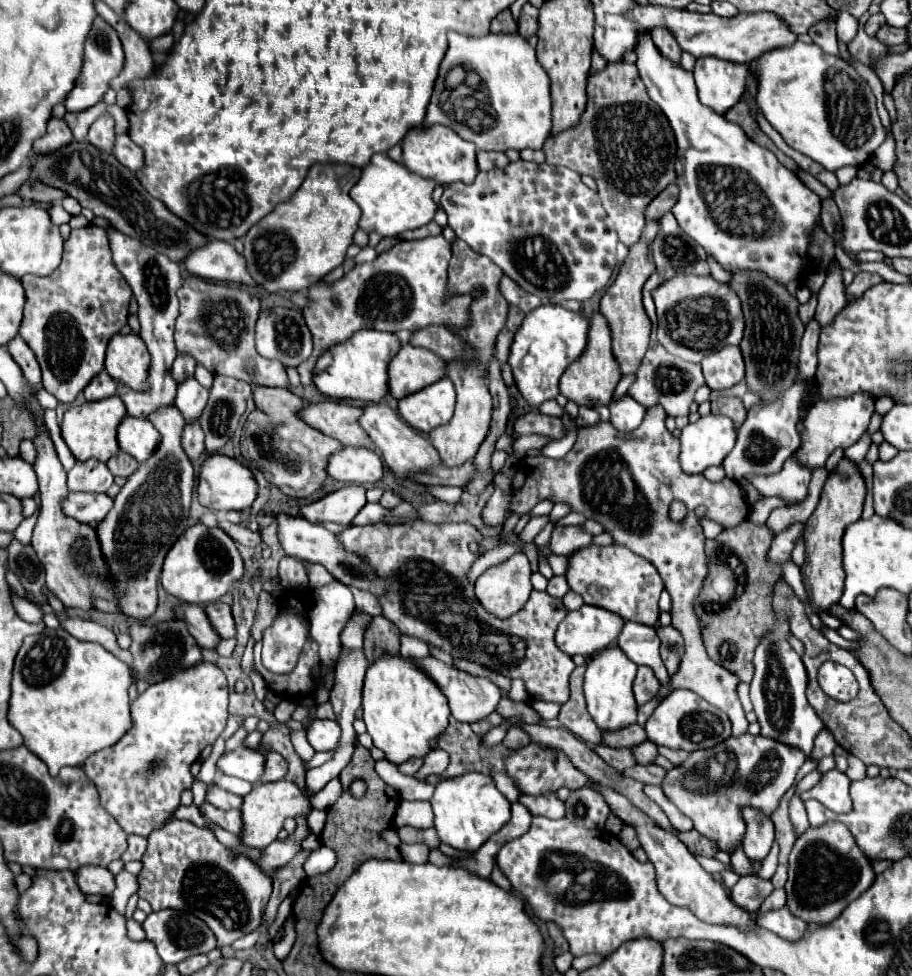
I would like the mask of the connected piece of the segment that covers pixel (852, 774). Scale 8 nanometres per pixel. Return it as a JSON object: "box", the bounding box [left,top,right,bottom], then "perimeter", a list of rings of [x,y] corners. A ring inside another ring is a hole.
{"box":[845,754,866,781],"perimeter":[[[848,754],[848,768],[845,774],[850,778],[851,781],[856,781],[866,777],[866,766],[860,759],[852,754]]]}

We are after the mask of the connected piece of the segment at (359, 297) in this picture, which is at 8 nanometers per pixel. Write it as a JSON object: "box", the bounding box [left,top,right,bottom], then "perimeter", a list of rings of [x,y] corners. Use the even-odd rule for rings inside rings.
{"box":[298,235,484,385],"perimeter":[[[442,235],[420,241],[398,241],[390,251],[380,253],[372,263],[356,265],[342,279],[334,283],[318,281],[312,285],[308,289],[308,307],[302,309],[302,315],[314,335],[314,351],[312,357],[298,367],[302,385],[312,383],[314,365],[326,349],[350,339],[360,329],[396,333],[400,329],[416,331],[430,325],[454,329],[470,325],[470,303],[475,294],[484,290],[477,287],[471,294],[448,293],[448,263],[450,243]]]}

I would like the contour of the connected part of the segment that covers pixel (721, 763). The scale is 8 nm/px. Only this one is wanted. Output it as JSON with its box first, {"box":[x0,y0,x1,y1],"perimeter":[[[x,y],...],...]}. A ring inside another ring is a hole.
{"box":[660,733,806,853],"perimeter":[[[744,733],[744,737],[730,737],[712,749],[694,751],[686,763],[680,767],[674,765],[666,773],[660,787],[664,795],[692,819],[700,835],[712,839],[718,851],[734,853],[746,833],[746,821],[742,821],[740,809],[752,807],[770,817],[782,795],[794,785],[794,777],[804,761],[806,757],[800,749],[792,749],[762,735]]]}

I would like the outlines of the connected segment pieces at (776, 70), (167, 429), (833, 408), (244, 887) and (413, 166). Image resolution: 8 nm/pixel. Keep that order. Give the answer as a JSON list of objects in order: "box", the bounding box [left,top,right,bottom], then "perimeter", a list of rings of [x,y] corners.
[{"box":[750,41,886,171],"perimeter":[[[796,41],[788,47],[772,49],[750,63],[750,69],[758,73],[758,105],[770,125],[792,149],[814,159],[828,171],[836,171],[846,165],[864,165],[870,161],[876,147],[880,147],[886,139],[886,131],[876,111],[876,97],[872,95],[868,83],[844,59],[824,53],[818,45],[804,45]]]},{"box":[96,407,194,621],"perimeter":[[[162,407],[156,413],[152,413],[148,419],[160,431],[162,441],[160,441],[158,449],[152,453],[152,457],[146,459],[144,463],[140,463],[136,473],[132,473],[128,477],[126,485],[114,497],[114,507],[104,517],[104,521],[100,521],[96,525],[96,533],[100,537],[100,551],[102,551],[102,557],[108,565],[106,577],[114,585],[114,591],[116,591],[118,601],[120,601],[120,609],[128,617],[134,617],[140,621],[152,617],[156,607],[158,607],[156,587],[160,581],[160,569],[162,569],[162,563],[164,563],[168,549],[178,541],[178,537],[188,527],[188,511],[190,511],[192,487],[194,487],[194,469],[192,469],[192,463],[180,445],[182,429],[186,425],[180,411],[176,407]]]},{"box":[794,393,874,471],"perimeter":[[[856,393],[844,399],[830,399],[830,401],[820,399],[816,405],[812,405],[808,411],[808,417],[804,417],[802,421],[804,429],[800,433],[800,439],[802,439],[800,447],[794,453],[796,461],[800,465],[806,465],[810,471],[814,471],[826,465],[826,459],[832,455],[834,449],[838,447],[846,449],[854,445],[870,423],[870,417],[874,413],[872,403],[874,403],[874,397],[870,393]]]},{"box":[138,821,272,947],"perimeter":[[[168,821],[148,837],[142,863],[138,897],[146,899],[154,911],[178,909],[194,913],[212,929],[218,947],[232,945],[238,937],[256,931],[262,923],[272,893],[272,879],[250,859],[232,857],[208,829],[200,829],[188,821]]]},{"box":[402,125,478,185],"perimeter":[[[432,125],[432,127],[414,127],[406,133],[402,141],[404,151],[404,165],[426,179],[434,179],[440,185],[448,185],[454,181],[472,183],[478,165],[476,165],[476,147],[468,141],[464,141],[460,135],[452,133],[450,127],[444,125]]]}]

